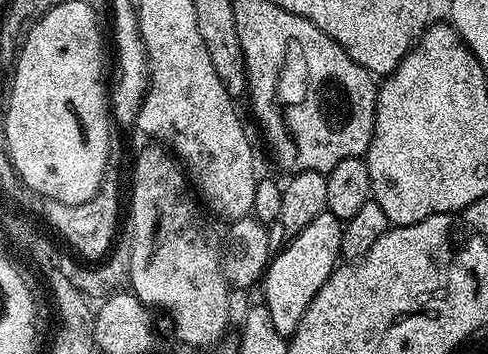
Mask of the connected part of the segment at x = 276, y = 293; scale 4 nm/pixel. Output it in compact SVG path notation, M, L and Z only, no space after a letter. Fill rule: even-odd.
M323 212L312 220L298 234L289 239L290 243L282 251L275 253L266 267L264 281L261 283L264 305L272 320L272 328L284 336L292 335L300 324L308 304L324 288L340 262L342 252L343 219L334 214Z

